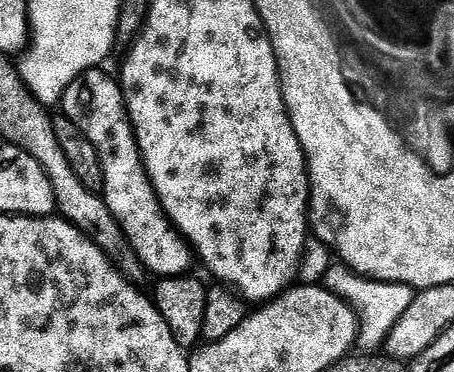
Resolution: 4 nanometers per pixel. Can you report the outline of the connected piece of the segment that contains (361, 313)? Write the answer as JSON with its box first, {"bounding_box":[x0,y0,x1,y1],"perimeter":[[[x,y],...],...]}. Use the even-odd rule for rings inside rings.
{"bounding_box":[325,266,416,350],"perimeter":[[[346,266],[328,268],[325,287],[353,309],[357,321],[357,344],[363,350],[379,350],[386,345],[387,336],[397,326],[405,310],[409,310],[409,302],[413,302],[416,294],[416,289],[408,284],[388,284],[381,280],[372,280],[352,272]]]}

